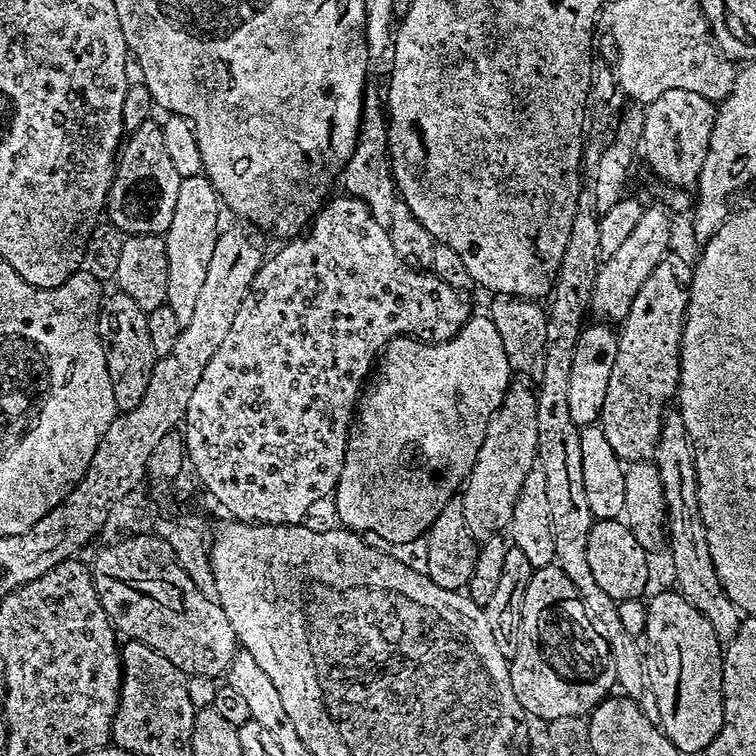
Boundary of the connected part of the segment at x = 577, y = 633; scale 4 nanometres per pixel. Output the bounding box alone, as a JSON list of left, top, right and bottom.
[508,568,616,722]

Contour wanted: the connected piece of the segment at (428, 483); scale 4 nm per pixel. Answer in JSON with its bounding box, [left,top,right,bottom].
[334,314,509,544]

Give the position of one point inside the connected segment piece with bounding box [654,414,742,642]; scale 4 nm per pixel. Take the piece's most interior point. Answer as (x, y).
(696, 578)

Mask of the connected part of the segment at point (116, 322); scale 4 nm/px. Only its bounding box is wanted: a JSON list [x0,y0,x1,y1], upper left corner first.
[96,295,158,413]

